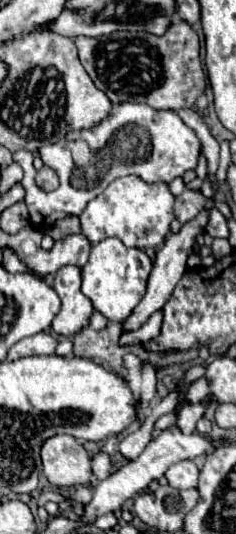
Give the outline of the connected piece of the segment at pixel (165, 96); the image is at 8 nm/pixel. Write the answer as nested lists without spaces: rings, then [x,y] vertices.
[[[187,22],[171,24],[165,36],[153,36],[145,32],[113,32],[109,36],[75,38],[79,58],[87,74],[91,76],[93,84],[105,92],[105,96],[113,102],[145,102],[157,110],[179,110],[179,108],[193,108],[197,96],[205,90],[205,74],[199,60],[199,36]]]

